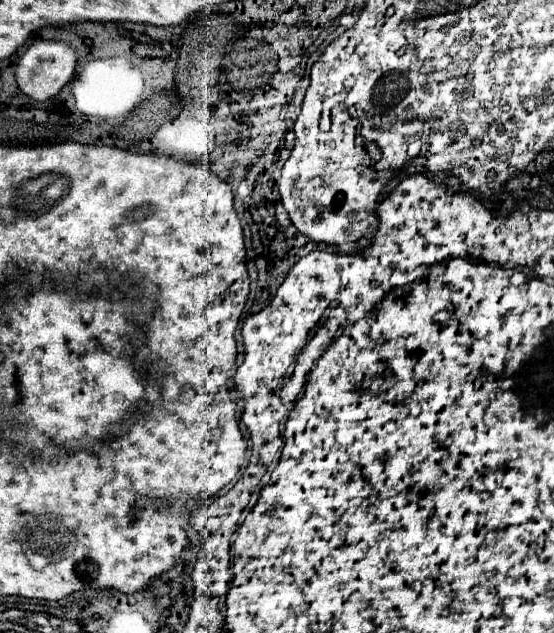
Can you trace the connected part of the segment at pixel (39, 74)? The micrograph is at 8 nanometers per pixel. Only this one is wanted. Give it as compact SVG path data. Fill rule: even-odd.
M38 40L20 58L20 64L16 68L16 82L20 92L26 94L28 98L36 102L48 102L62 90L62 86L66 86L74 78L74 70L76 70L76 52L68 44L54 40Z

